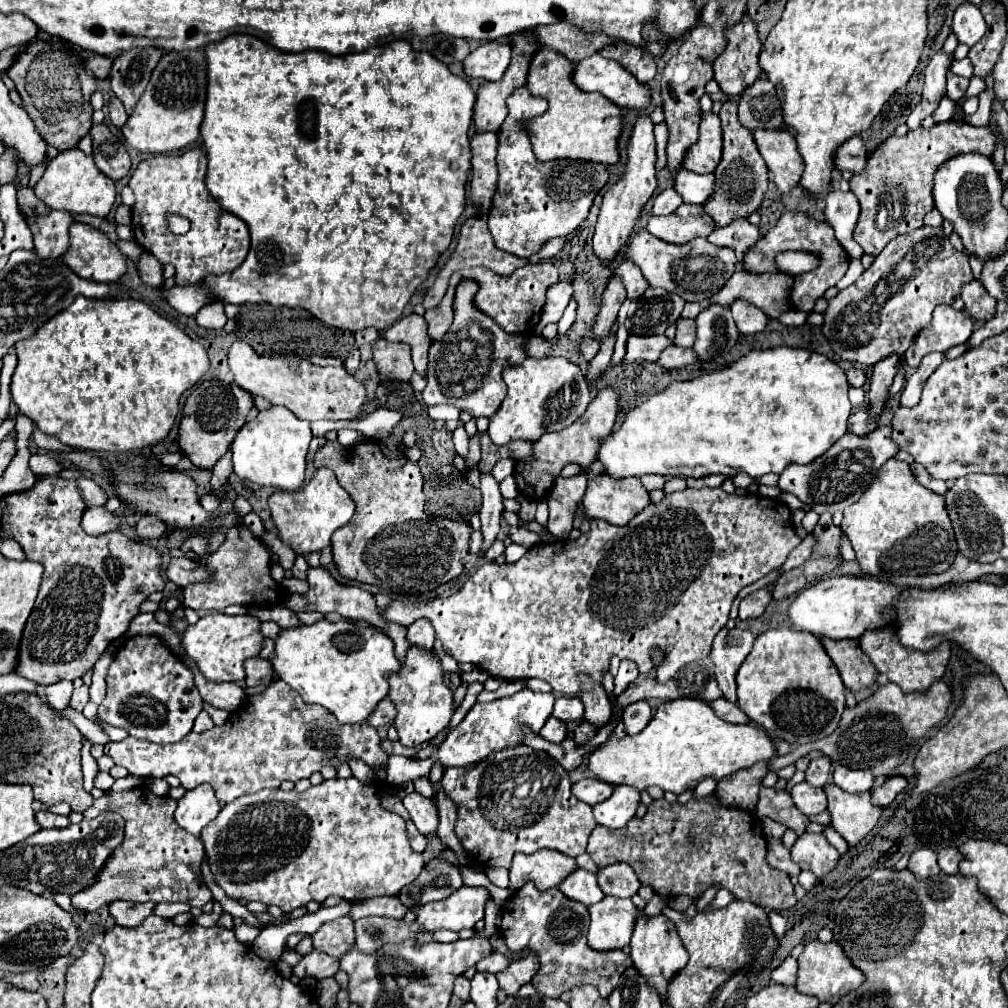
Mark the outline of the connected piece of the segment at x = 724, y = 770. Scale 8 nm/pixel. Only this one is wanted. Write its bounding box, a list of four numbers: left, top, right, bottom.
[588,698,776,794]

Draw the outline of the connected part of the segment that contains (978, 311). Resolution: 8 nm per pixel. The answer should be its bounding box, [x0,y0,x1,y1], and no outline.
[962,280,996,320]

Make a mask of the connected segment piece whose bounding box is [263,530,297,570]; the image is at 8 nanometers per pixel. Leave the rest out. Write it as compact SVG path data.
M267 530L264 532L263 540L278 556L279 563L284 570L291 570L297 554L289 546L283 544L277 536Z

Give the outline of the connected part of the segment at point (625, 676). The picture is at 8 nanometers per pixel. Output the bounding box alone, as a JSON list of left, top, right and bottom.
[614,660,638,696]

